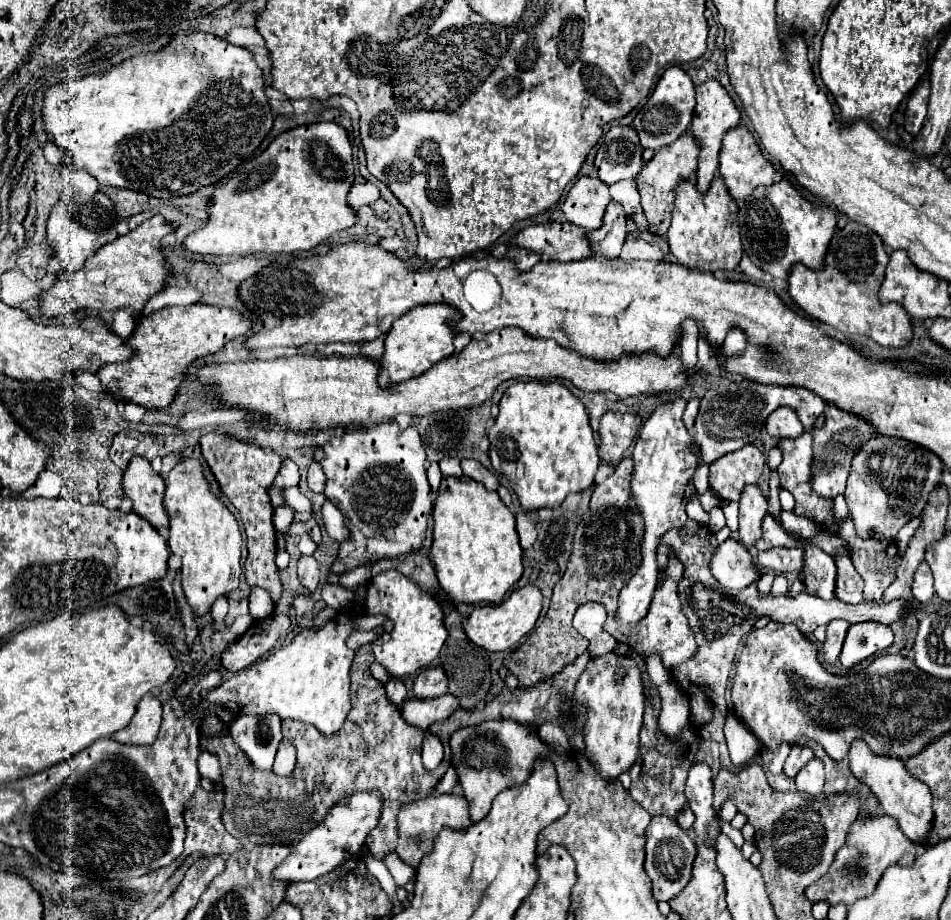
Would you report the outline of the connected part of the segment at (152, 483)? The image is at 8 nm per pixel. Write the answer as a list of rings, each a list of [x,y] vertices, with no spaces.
[[[134,457],[124,473],[124,495],[132,499],[134,511],[150,521],[156,529],[170,527],[170,515],[164,507],[164,479],[150,467],[148,459]]]

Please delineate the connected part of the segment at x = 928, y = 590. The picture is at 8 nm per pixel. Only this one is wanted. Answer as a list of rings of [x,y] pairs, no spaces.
[[[922,563],[914,575],[912,593],[920,603],[928,603],[934,597],[934,577],[926,563]]]

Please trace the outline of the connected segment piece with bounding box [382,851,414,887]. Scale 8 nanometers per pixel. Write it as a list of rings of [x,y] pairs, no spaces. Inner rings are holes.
[[[392,851],[392,853],[388,853],[382,861],[384,861],[384,865],[388,867],[390,875],[394,877],[396,885],[404,887],[404,885],[414,877],[414,869],[412,869],[412,867],[408,867],[406,863],[402,863],[402,859],[400,859],[394,851]]]

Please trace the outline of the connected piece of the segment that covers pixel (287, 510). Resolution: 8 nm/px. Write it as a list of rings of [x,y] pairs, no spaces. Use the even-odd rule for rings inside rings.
[[[288,505],[276,507],[274,509],[274,527],[278,531],[286,531],[290,527],[290,523],[294,521],[294,515],[296,515],[296,511],[292,507],[288,507]]]

